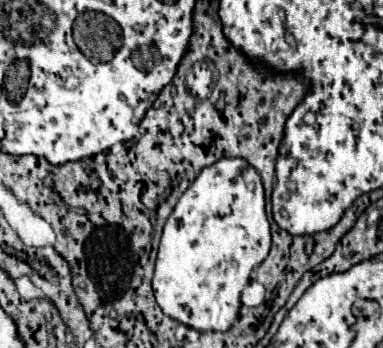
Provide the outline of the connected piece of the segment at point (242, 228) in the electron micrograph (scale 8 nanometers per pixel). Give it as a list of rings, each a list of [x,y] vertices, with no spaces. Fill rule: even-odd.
[[[220,159],[202,169],[164,225],[152,278],[156,303],[168,317],[196,331],[228,331],[240,311],[242,287],[250,281],[252,269],[268,255],[270,239],[270,223],[264,211],[264,189],[256,169],[244,159]]]

